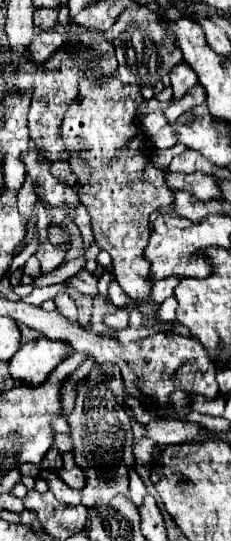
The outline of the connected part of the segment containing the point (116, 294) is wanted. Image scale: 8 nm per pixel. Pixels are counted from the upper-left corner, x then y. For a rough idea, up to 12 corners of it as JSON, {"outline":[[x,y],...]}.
{"outline":[[115,279],[109,283],[109,297],[121,309],[127,295],[119,289]]}

